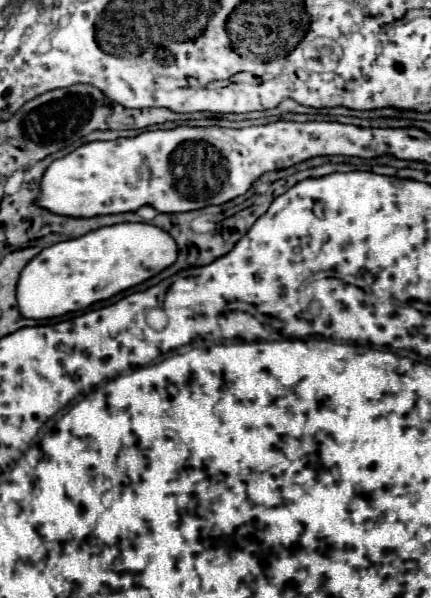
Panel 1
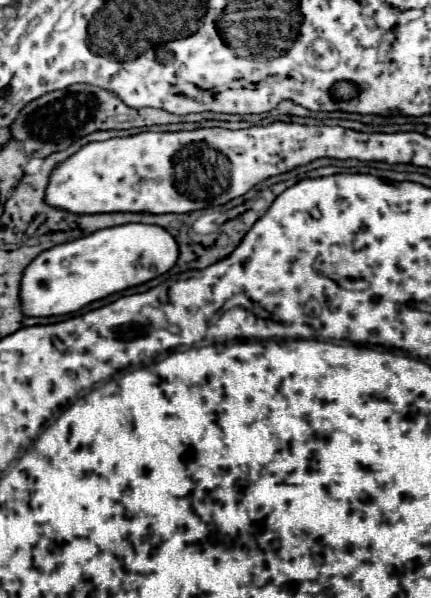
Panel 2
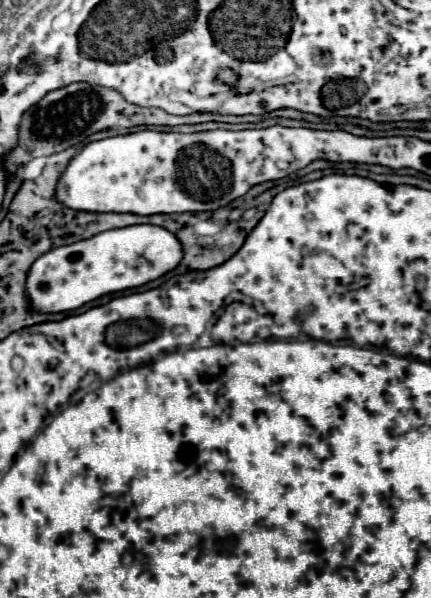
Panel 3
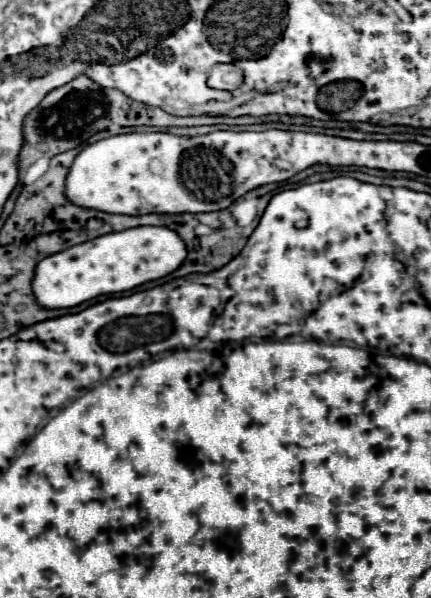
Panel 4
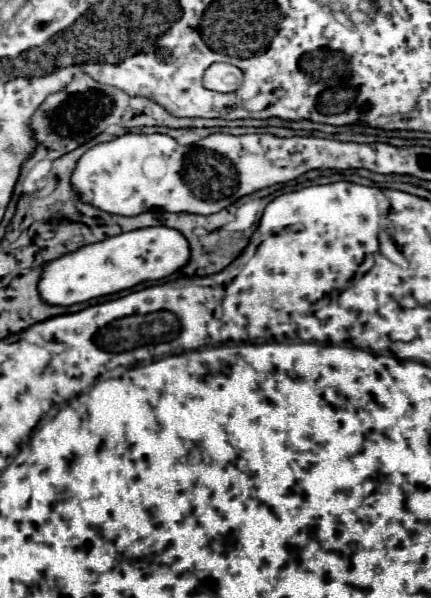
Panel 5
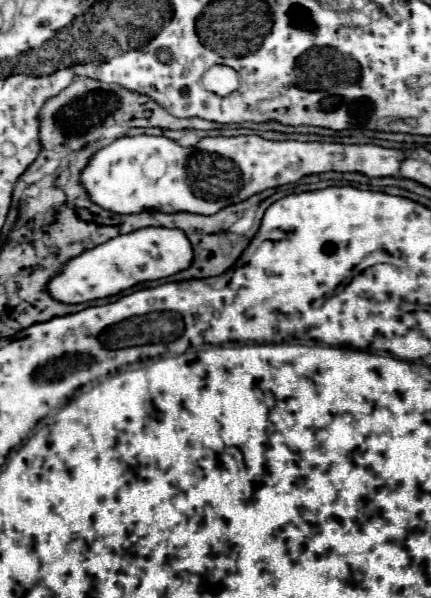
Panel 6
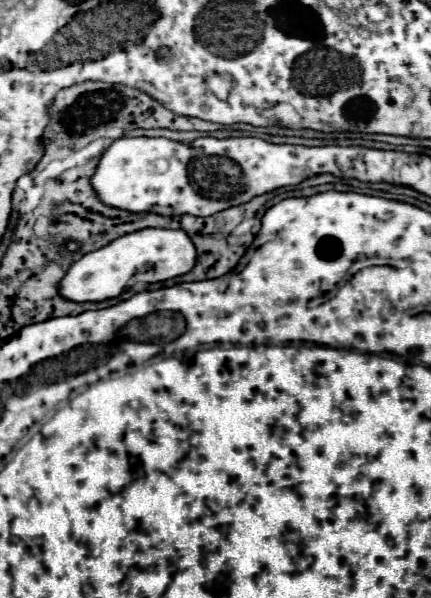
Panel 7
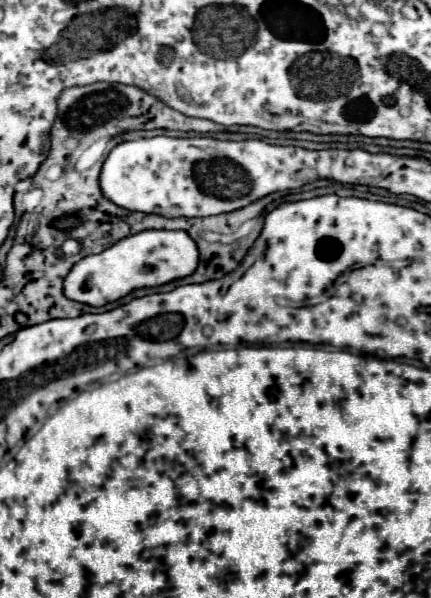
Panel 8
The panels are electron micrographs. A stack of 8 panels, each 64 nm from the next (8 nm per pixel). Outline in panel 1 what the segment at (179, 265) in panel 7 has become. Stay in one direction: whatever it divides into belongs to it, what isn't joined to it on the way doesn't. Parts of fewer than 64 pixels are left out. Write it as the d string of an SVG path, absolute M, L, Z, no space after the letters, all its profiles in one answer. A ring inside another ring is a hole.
M140 222L140 224L116 224L116 226L104 226L100 230L92 230L80 238L58 242L50 248L44 248L20 274L18 282L18 308L24 318L34 318L34 320L46 320L46 318L58 318L70 312L78 312L88 308L94 302L108 300L110 296L124 292L132 286L142 284L144 280L156 276L158 272L166 270L176 262L178 248L172 236L152 224Z

